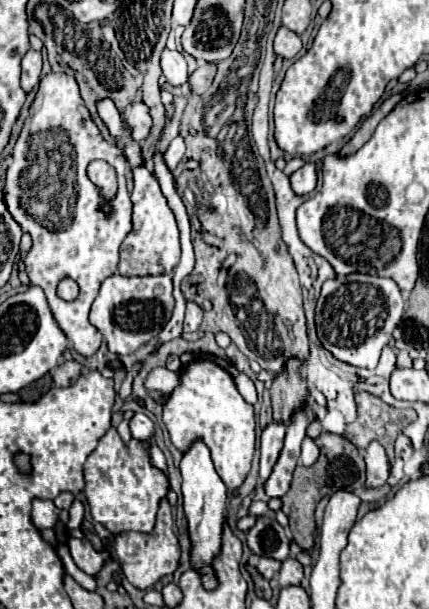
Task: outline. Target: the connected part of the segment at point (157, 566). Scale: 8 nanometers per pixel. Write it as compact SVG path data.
M165 497L159 505L157 523L155 523L155 529L151 533L125 531L125 533L115 535L115 539L113 539L115 555L123 567L129 583L133 583L137 589L149 589L161 577L171 575L177 569L177 565L179 565L179 543L177 543L177 537L173 535L171 527L173 527L173 513L171 513L171 505Z

